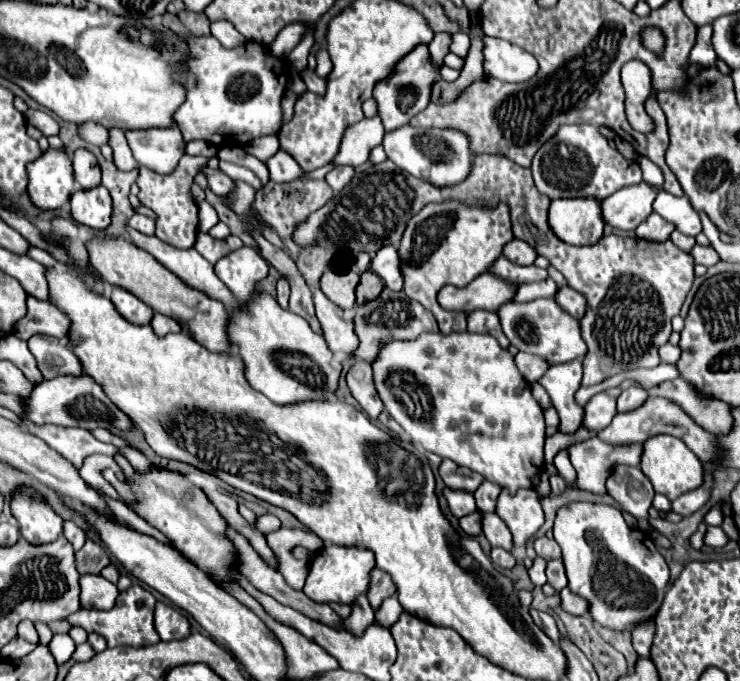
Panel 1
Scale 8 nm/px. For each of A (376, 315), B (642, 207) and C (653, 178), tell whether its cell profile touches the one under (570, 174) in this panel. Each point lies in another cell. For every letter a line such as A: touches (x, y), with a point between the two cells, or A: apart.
A: apart
B: touches (621, 188)
C: touches (640, 169)

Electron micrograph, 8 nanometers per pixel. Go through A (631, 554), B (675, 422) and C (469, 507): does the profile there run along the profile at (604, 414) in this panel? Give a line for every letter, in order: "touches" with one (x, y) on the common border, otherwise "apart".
A: apart
B: touches (608, 424)
C: apart

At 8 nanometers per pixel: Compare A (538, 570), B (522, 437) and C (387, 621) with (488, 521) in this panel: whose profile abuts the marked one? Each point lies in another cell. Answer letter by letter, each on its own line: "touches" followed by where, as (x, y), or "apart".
A: apart
B: apart
C: apart

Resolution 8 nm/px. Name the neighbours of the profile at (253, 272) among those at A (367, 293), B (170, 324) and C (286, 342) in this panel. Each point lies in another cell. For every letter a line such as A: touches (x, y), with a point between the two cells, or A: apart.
A: apart
B: apart
C: touches (251, 297)

